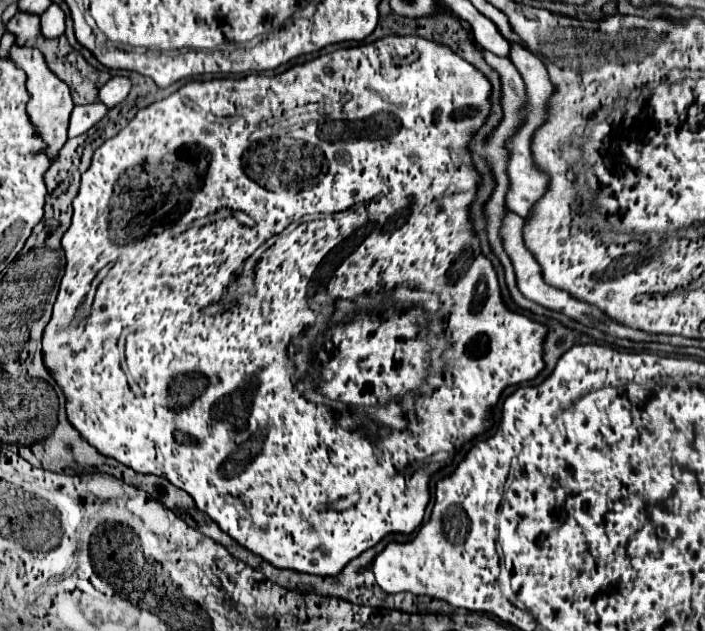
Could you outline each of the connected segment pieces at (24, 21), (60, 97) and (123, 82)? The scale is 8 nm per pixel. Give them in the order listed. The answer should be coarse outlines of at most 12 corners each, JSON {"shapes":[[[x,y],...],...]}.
{"shapes":[[[15,13],[5,29],[25,45],[39,35],[39,17]],[[37,49],[11,59],[27,75],[27,115],[53,161],[75,107]],[[111,77],[99,91],[99,101],[115,107],[131,89],[127,77]]]}

